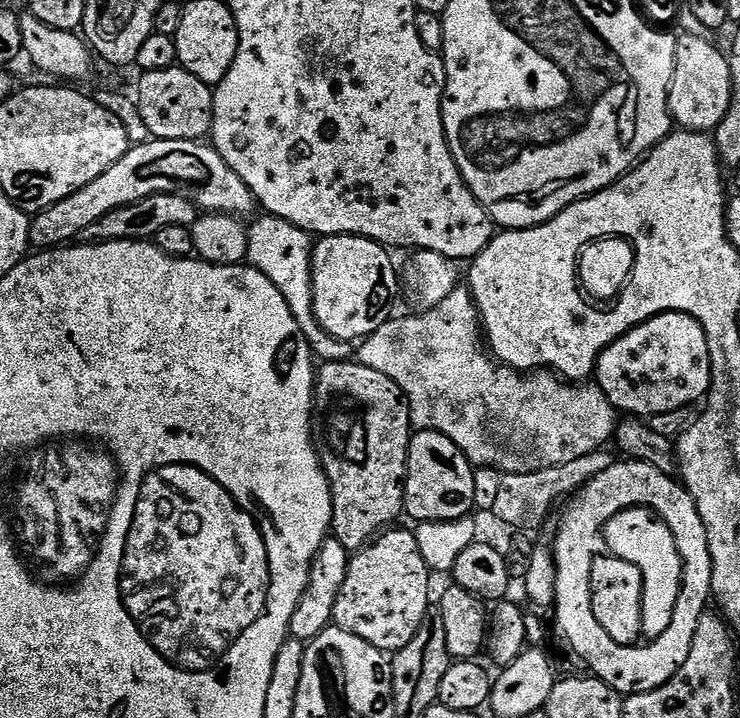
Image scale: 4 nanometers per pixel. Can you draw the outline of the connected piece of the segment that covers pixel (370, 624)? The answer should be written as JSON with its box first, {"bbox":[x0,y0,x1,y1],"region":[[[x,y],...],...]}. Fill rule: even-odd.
{"bbox":[334,527,433,654],"region":[[[393,527],[377,536],[368,547],[360,549],[349,559],[346,582],[342,582],[342,594],[338,594],[338,602],[334,602],[335,627],[370,642],[370,646],[374,646],[379,652],[385,654],[401,652],[406,642],[414,638],[420,623],[430,612],[428,591],[432,588],[431,578],[433,577],[418,550],[415,531],[408,529],[407,532],[406,529],[400,527]]]}

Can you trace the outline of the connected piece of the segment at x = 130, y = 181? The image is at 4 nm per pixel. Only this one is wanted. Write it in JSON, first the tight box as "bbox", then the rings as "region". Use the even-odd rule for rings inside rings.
{"bbox":[28,139,258,250],"region":[[[149,139],[147,143],[137,148],[136,145],[129,147],[127,154],[118,158],[106,174],[94,178],[90,186],[82,186],[82,190],[70,194],[70,198],[62,198],[62,202],[35,213],[28,230],[29,245],[36,250],[67,245],[79,238],[86,226],[94,226],[98,218],[110,214],[110,210],[125,208],[154,194],[184,196],[204,214],[248,218],[253,215],[252,211],[257,211],[258,205],[246,182],[242,182],[242,178],[238,178],[215,148],[207,143],[154,139]]]}

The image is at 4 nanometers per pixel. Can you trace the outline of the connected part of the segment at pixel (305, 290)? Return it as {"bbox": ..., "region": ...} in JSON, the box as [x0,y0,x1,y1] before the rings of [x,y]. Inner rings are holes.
{"bbox":[247,214,349,362],"region":[[[264,214],[261,215],[261,217],[261,220],[253,219],[251,221],[253,224],[250,224],[250,227],[248,228],[247,263],[251,265],[251,267],[257,268],[257,270],[259,270],[262,274],[266,274],[266,278],[270,278],[270,282],[274,282],[274,286],[278,286],[278,290],[282,294],[282,298],[286,298],[286,306],[290,306],[290,310],[298,322],[298,326],[300,327],[300,335],[306,338],[306,342],[310,347],[312,347],[313,353],[315,353],[315,355],[319,357],[321,361],[331,362],[334,360],[349,359],[349,345],[345,343],[345,341],[334,338],[326,330],[322,330],[322,326],[314,314],[314,296],[312,294],[313,237],[306,230],[302,230],[298,226],[294,226],[290,222],[286,222],[277,216],[269,216]]]}

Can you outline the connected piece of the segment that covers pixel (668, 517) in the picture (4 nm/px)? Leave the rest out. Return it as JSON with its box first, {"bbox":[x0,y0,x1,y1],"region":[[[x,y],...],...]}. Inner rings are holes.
{"bbox":[554,458,713,698],"region":[[[631,458],[621,459],[619,462],[613,462],[606,470],[602,470],[594,478],[590,478],[588,483],[584,485],[578,492],[571,497],[570,502],[572,505],[564,512],[564,517],[560,520],[560,529],[556,532],[556,544],[554,543],[554,555],[556,558],[556,593],[554,599],[554,613],[556,612],[556,632],[564,639],[564,644],[585,664],[587,671],[591,675],[595,676],[597,680],[606,682],[606,686],[610,686],[614,691],[619,692],[621,696],[627,698],[629,696],[637,696],[638,694],[646,694],[650,690],[658,690],[666,682],[670,682],[670,678],[674,678],[676,671],[682,666],[682,662],[686,662],[686,658],[690,654],[690,646],[694,646],[694,630],[698,630],[698,618],[702,618],[702,614],[709,607],[710,601],[713,599],[712,594],[712,559],[710,558],[710,542],[708,541],[708,535],[706,534],[706,526],[702,522],[702,518],[698,514],[698,506],[694,502],[694,498],[688,493],[688,489],[684,487],[683,483],[679,479],[667,476],[662,470],[656,469],[652,465],[648,465],[642,460],[634,460]],[[628,508],[647,508],[656,513],[659,516],[660,521],[668,527],[672,532],[674,542],[678,546],[678,554],[682,558],[682,566],[684,567],[684,580],[680,583],[680,593],[678,594],[678,602],[676,603],[676,616],[672,619],[672,625],[666,630],[666,634],[662,634],[657,640],[648,640],[641,643],[639,646],[628,647],[626,645],[619,645],[618,642],[614,642],[613,638],[610,638],[609,634],[606,634],[606,630],[599,625],[598,620],[594,616],[591,604],[591,566],[592,561],[598,555],[598,541],[601,539],[604,525],[608,523],[610,518],[614,518],[619,512],[624,512]]]}

